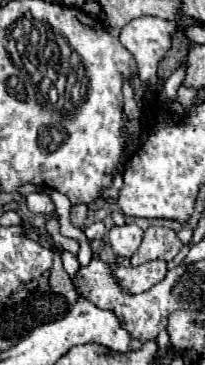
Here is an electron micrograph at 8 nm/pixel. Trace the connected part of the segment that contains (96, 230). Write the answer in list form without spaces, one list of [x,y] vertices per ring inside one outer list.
[[[94,222],[94,224],[90,224],[90,226],[84,230],[84,234],[86,234],[88,240],[104,238],[104,234],[106,234],[106,226],[104,226],[104,222]]]

